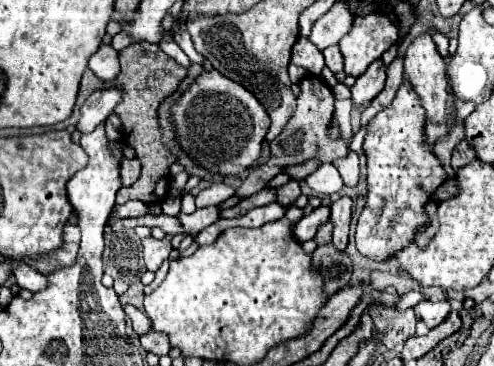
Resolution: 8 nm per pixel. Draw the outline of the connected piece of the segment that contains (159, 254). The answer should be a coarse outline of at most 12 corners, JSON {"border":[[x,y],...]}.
{"border":[[170,237],[142,239],[144,261],[156,271],[170,255]]}

